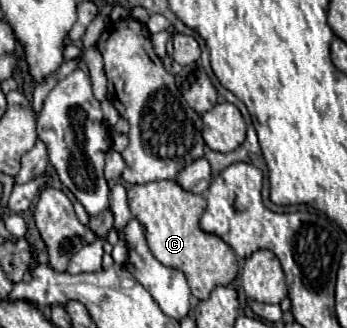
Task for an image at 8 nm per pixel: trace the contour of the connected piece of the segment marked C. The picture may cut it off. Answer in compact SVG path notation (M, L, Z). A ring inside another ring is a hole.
M153 181L143 185L131 185L129 191L131 215L145 227L147 245L151 253L167 267L181 269L187 277L189 289L197 299L209 299L209 293L217 285L229 285L239 271L233 249L217 235L201 231L199 219L207 201L201 195L185 191L177 181Z

